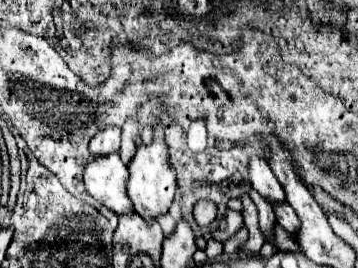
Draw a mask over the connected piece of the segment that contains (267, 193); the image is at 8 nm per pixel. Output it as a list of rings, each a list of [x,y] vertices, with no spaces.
[[[252,157],[252,159],[250,159],[248,179],[250,179],[252,187],[254,187],[264,199],[268,199],[270,203],[276,203],[276,201],[284,201],[284,199],[286,199],[284,189],[282,189],[282,185],[278,183],[278,179],[274,177],[274,173],[272,173],[272,169],[268,167],[266,159],[260,159],[260,157]]]

